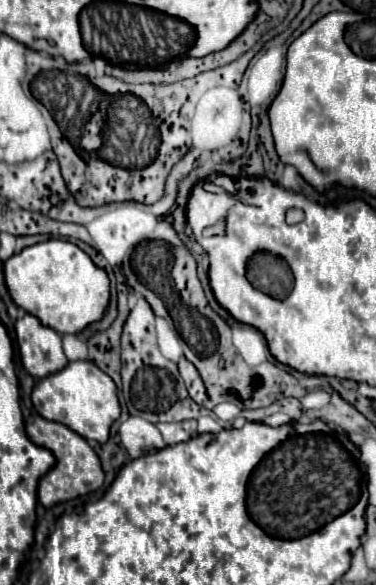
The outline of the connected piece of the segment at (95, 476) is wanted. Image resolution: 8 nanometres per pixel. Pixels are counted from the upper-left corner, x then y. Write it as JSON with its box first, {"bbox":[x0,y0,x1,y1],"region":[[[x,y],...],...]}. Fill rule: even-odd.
{"bbox":[26,415,104,507],"region":[[[30,415],[26,419],[26,433],[32,439],[32,443],[50,449],[54,453],[54,457],[56,457],[56,465],[38,483],[38,499],[40,499],[40,503],[44,507],[52,507],[52,505],[56,505],[60,501],[70,501],[70,499],[82,497],[82,495],[102,487],[104,471],[100,467],[100,459],[94,453],[94,449],[86,443],[86,439],[80,437],[76,431],[68,429],[62,423],[48,421],[48,419],[40,417],[40,415]]]}

